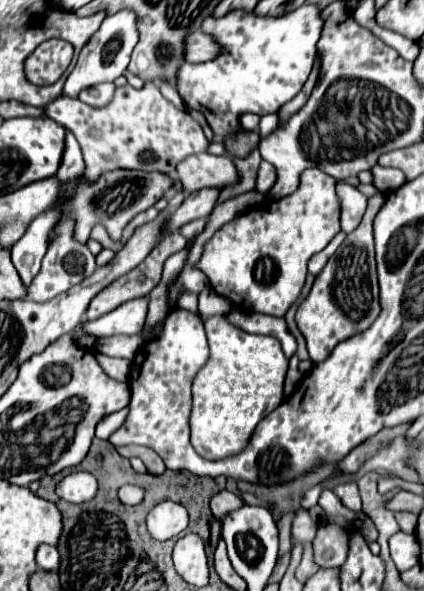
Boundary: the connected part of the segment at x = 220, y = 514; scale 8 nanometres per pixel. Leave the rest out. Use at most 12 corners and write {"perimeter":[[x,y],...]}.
{"perimeter":[[220,491],[212,497],[214,517],[224,521],[230,511],[244,507],[236,493]]}

